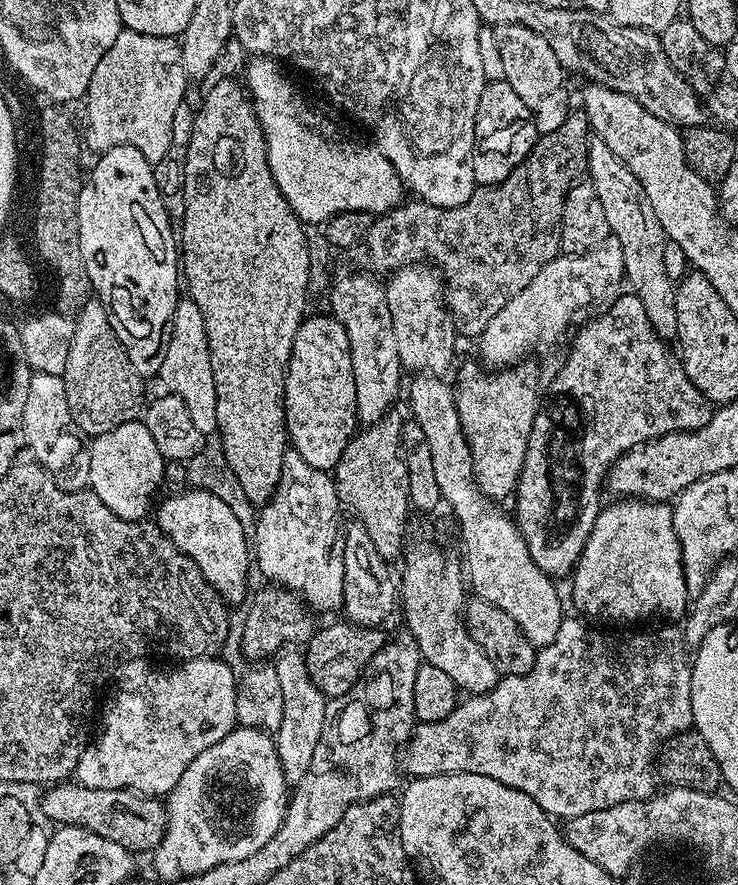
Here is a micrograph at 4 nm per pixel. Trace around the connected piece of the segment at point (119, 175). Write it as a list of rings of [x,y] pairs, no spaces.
[[[114,146],[110,150],[99,153],[97,160],[100,161],[93,166],[92,173],[89,176],[87,173],[78,198],[78,242],[82,250],[82,262],[86,262],[86,274],[92,283],[93,293],[99,297],[101,303],[107,308],[114,334],[117,335],[118,342],[128,352],[130,364],[143,378],[155,377],[162,370],[162,362],[166,358],[164,351],[172,333],[174,310],[182,299],[182,264],[178,259],[178,236],[174,231],[173,221],[169,217],[165,197],[160,195],[158,186],[154,182],[154,174],[152,173],[154,166],[148,161],[146,154],[142,154],[142,150],[134,150],[134,146]]]

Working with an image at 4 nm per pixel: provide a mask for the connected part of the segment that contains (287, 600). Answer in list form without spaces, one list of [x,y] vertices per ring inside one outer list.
[[[279,586],[267,587],[257,592],[255,589],[246,604],[248,613],[244,616],[244,629],[240,632],[240,652],[248,662],[271,661],[286,645],[307,642],[318,632],[317,617],[297,593]]]

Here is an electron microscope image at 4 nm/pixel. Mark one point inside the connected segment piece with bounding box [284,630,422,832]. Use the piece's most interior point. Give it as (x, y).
(355, 760)

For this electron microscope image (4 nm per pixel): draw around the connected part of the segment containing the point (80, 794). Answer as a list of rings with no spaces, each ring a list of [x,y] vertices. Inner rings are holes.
[[[60,782],[49,787],[44,796],[44,812],[53,820],[53,825],[67,826],[76,824],[80,828],[90,830],[102,838],[110,838],[110,842],[118,842],[126,851],[133,854],[145,852],[151,853],[162,842],[164,831],[168,825],[167,807],[157,797],[146,796],[139,792],[131,792],[129,788],[119,788],[118,790],[98,790],[88,788],[79,782]]]

